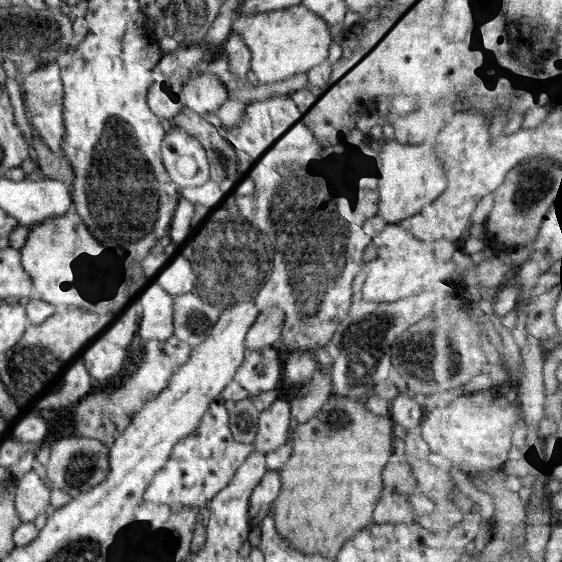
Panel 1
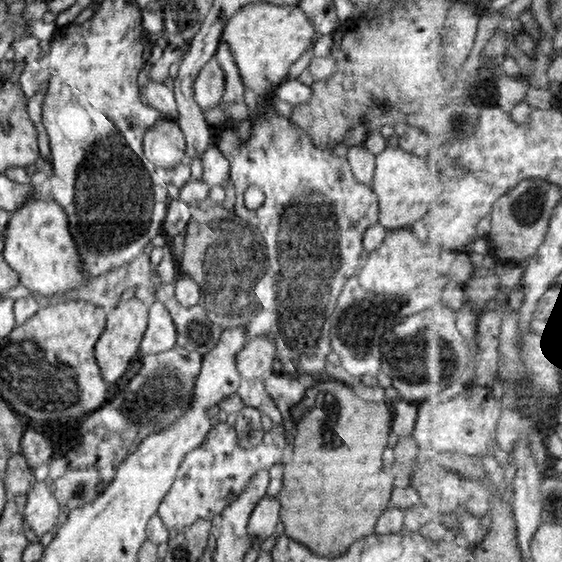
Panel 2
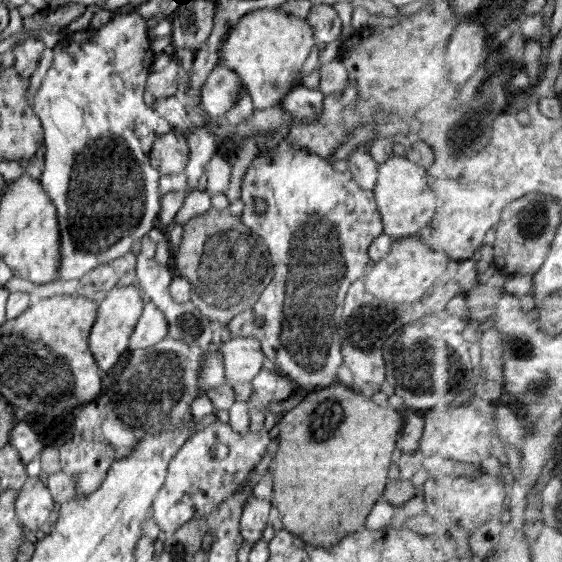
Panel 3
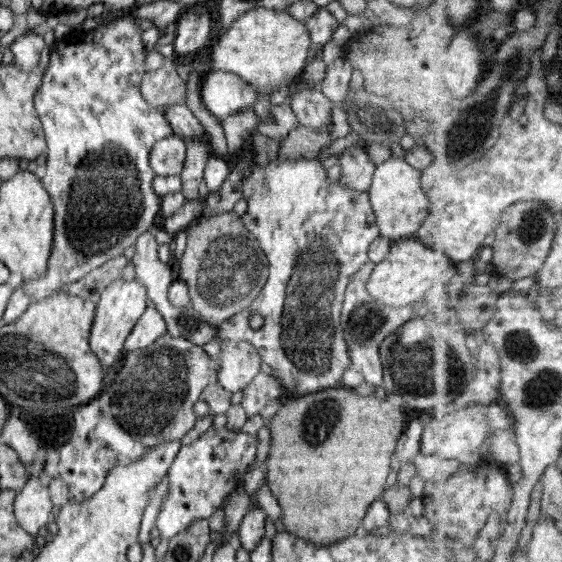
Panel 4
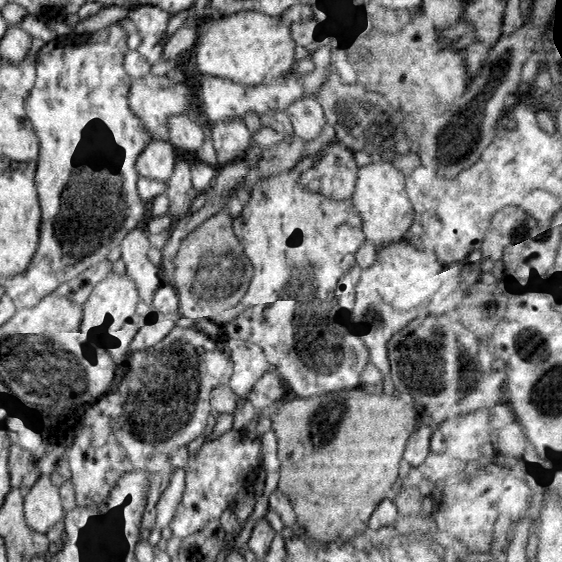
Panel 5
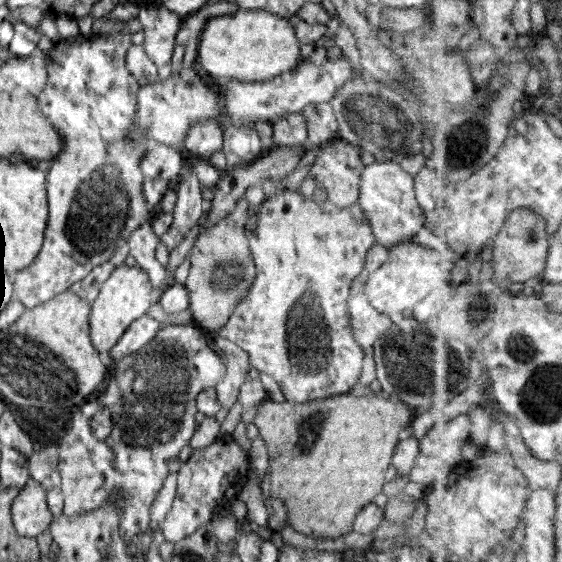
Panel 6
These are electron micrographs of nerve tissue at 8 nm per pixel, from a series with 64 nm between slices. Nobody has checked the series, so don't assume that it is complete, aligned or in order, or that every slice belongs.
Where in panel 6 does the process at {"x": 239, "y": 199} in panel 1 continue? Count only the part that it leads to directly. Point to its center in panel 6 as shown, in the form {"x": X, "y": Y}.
{"x": 295, "y": 325}

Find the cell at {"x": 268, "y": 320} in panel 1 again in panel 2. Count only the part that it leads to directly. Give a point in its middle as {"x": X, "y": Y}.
{"x": 254, "y": 362}

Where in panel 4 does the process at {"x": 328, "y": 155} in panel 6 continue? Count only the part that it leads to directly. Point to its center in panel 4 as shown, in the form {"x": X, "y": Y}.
{"x": 357, "y": 171}

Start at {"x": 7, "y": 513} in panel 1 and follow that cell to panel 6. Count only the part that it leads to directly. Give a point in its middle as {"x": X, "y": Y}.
{"x": 11, "y": 551}

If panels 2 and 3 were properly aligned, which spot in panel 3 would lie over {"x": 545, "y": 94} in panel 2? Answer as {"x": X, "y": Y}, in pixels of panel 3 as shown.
{"x": 552, "y": 101}

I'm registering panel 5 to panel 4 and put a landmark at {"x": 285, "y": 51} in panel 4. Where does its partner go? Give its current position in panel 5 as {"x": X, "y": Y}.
{"x": 274, "y": 53}

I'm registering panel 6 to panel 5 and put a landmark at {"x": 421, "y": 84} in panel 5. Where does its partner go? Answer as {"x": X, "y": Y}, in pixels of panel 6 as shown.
{"x": 432, "y": 82}

